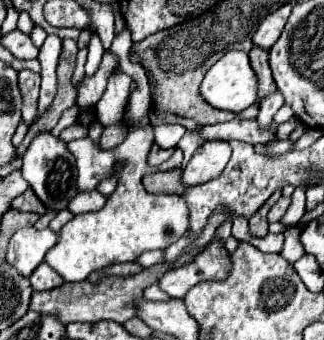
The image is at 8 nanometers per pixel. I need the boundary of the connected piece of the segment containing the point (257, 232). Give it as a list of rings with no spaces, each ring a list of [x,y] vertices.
[[[276,191],[252,217],[250,217],[250,235],[252,237],[266,237],[268,235],[268,221],[266,221],[266,213],[268,209],[278,201],[280,191]]]

